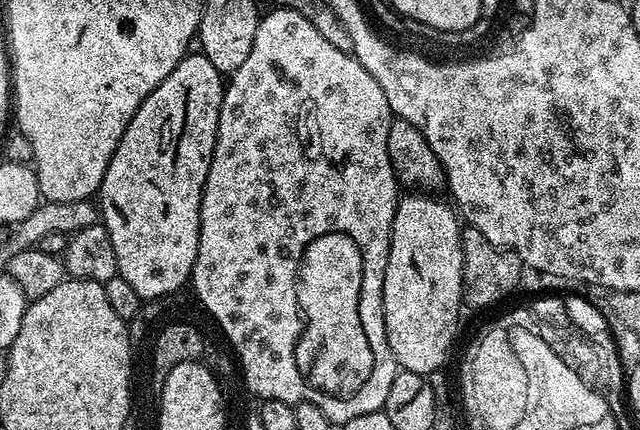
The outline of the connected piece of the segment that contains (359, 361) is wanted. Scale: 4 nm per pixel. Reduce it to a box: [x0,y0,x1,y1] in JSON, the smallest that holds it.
[293,234,375,406]

